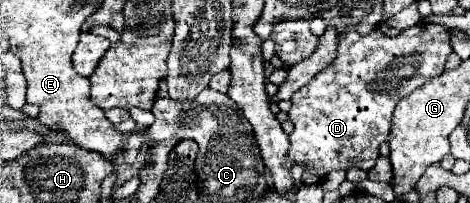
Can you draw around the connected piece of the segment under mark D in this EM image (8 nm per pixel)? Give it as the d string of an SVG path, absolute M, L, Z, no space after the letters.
M426 23L418 27L404 29L396 37L388 37L382 31L374 29L372 33L360 37L358 33L340 33L338 37L338 55L336 59L322 69L310 83L298 89L292 95L290 121L294 123L294 133L290 135L290 157L304 165L302 183L314 185L320 183L330 171L348 171L352 167L370 171L380 157L380 145L390 135L390 117L396 103L410 95L414 89L422 87L426 81L440 77L444 73L444 63L450 57L450 31L444 25Z

